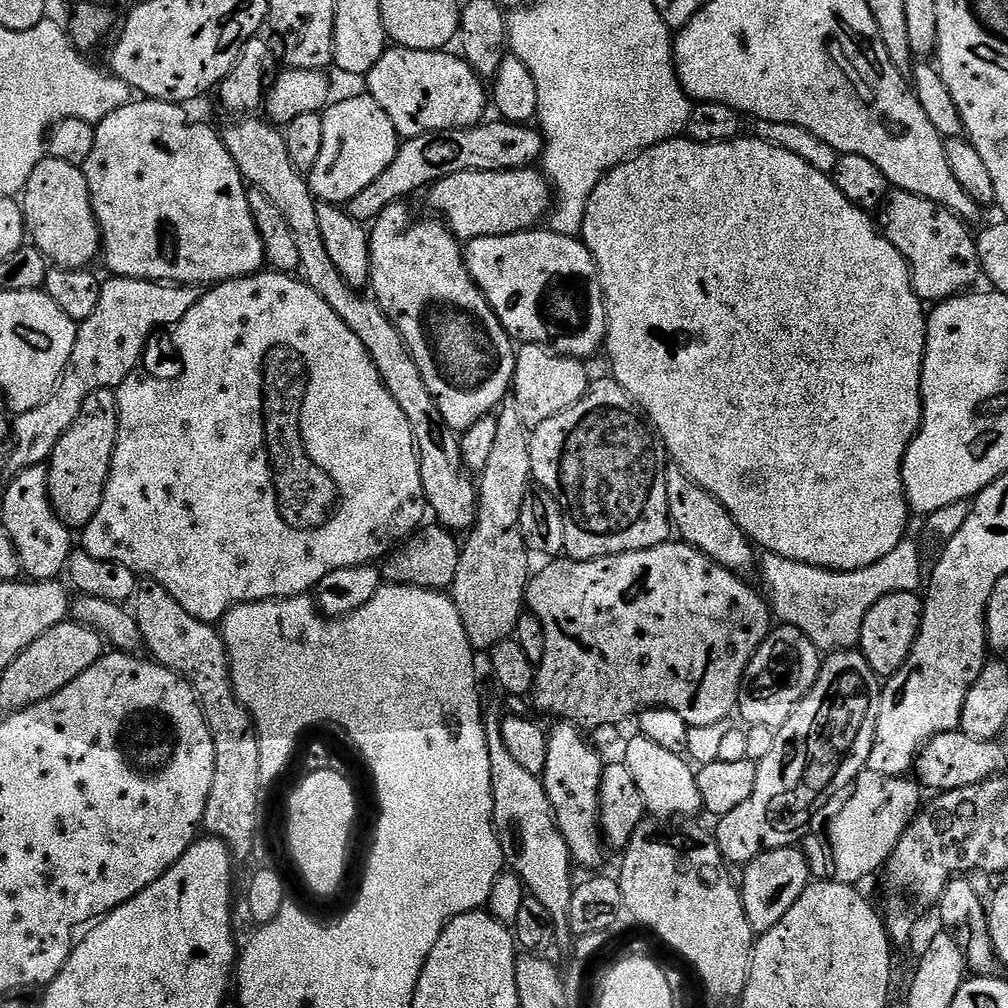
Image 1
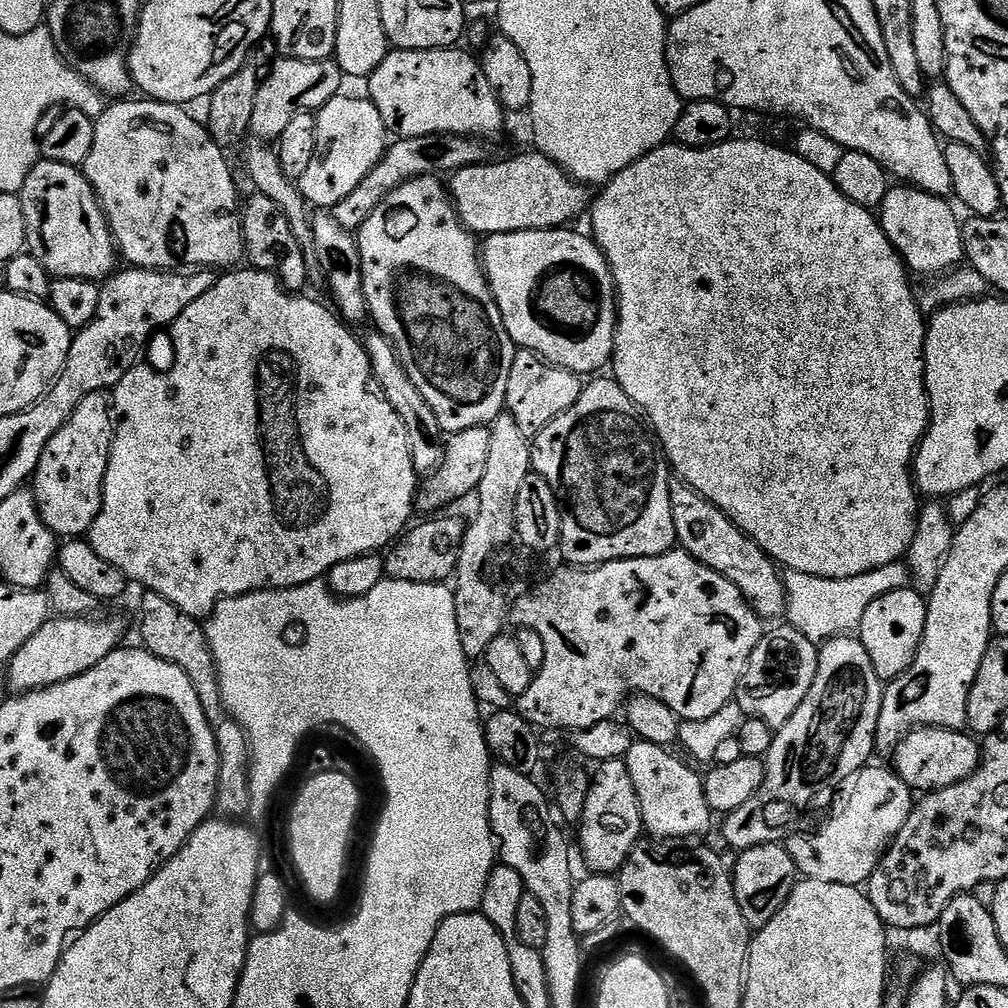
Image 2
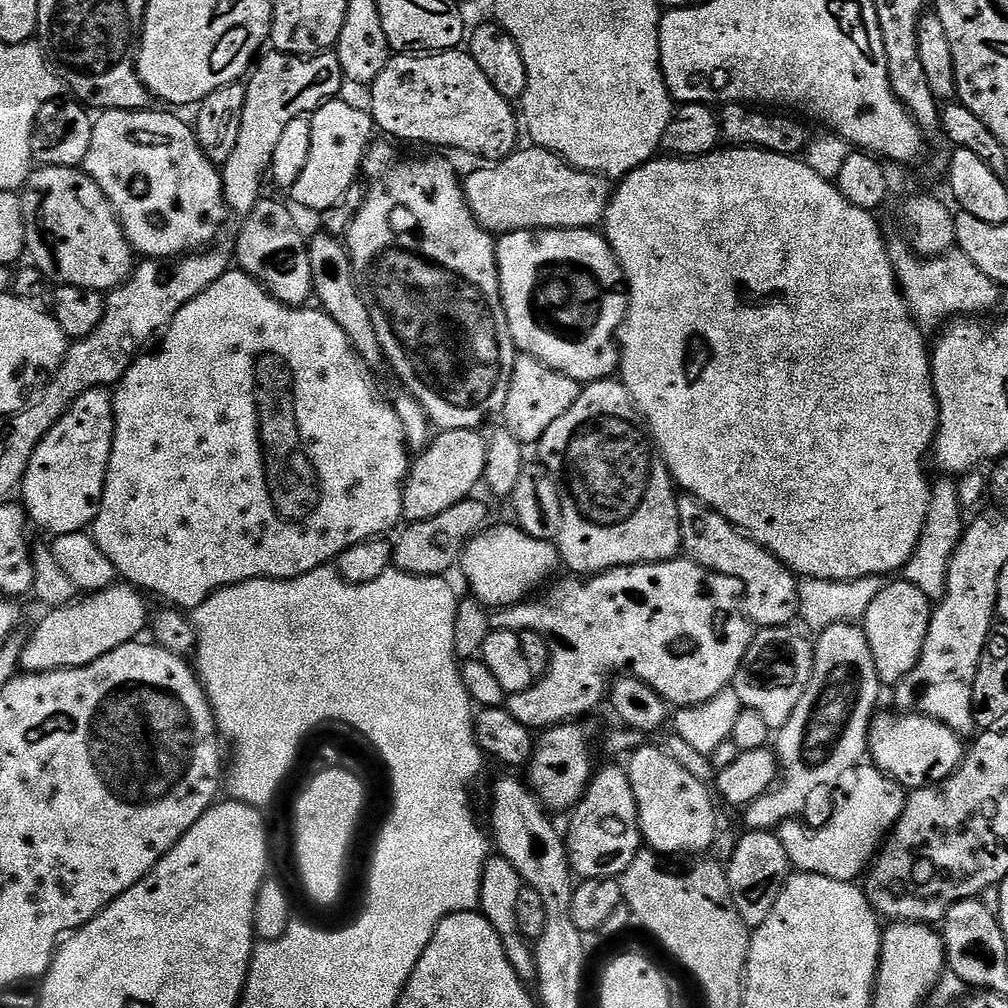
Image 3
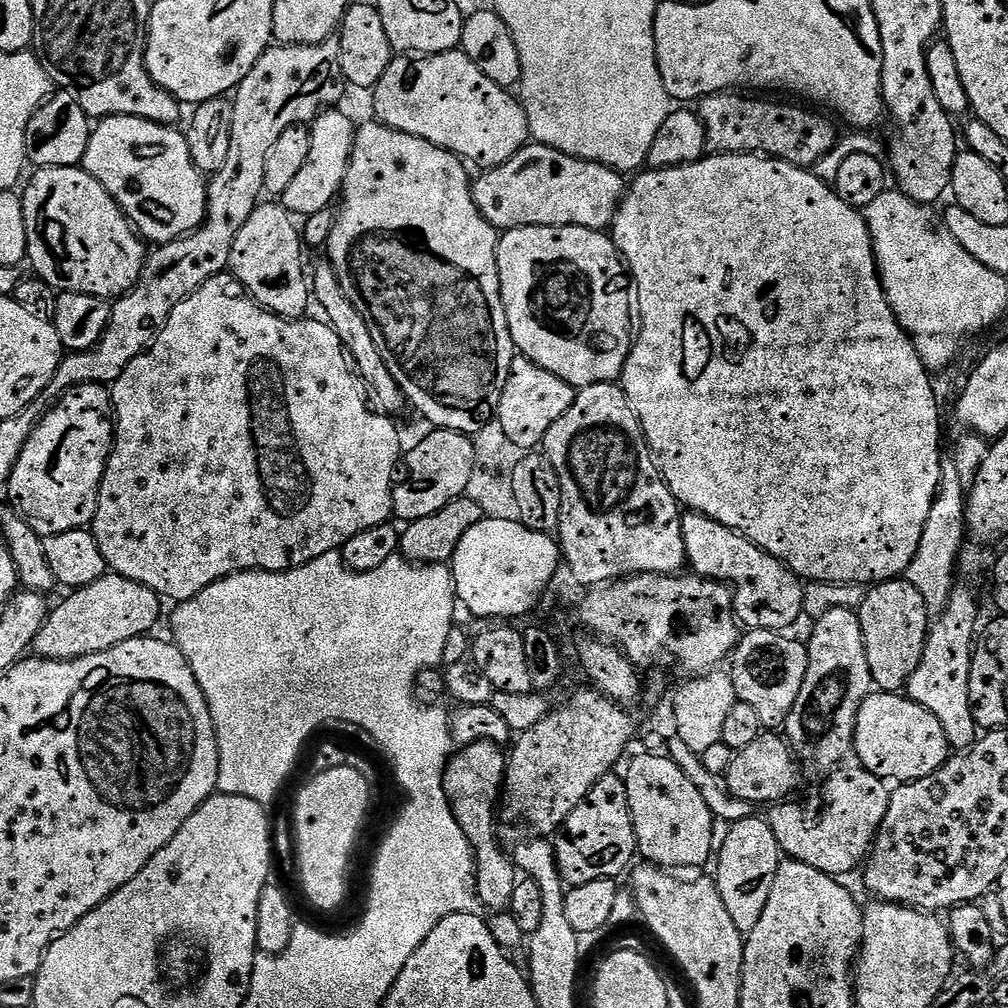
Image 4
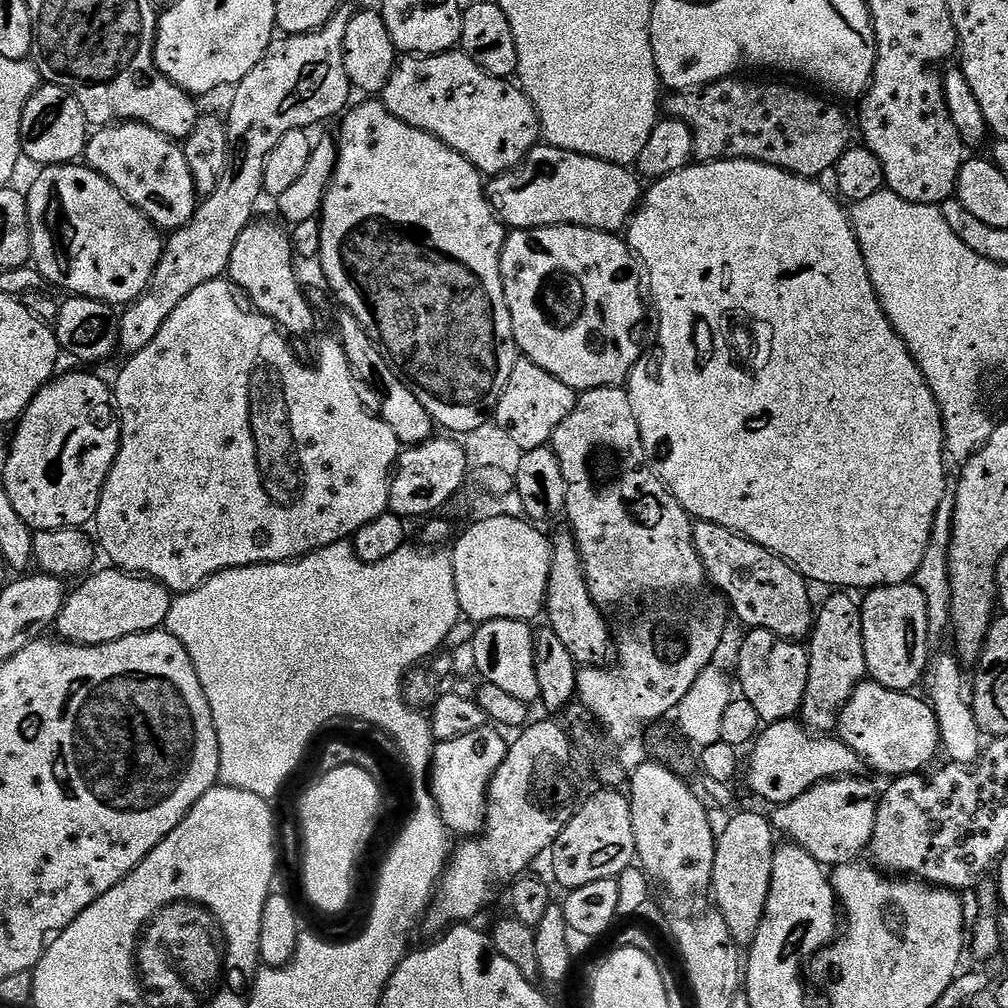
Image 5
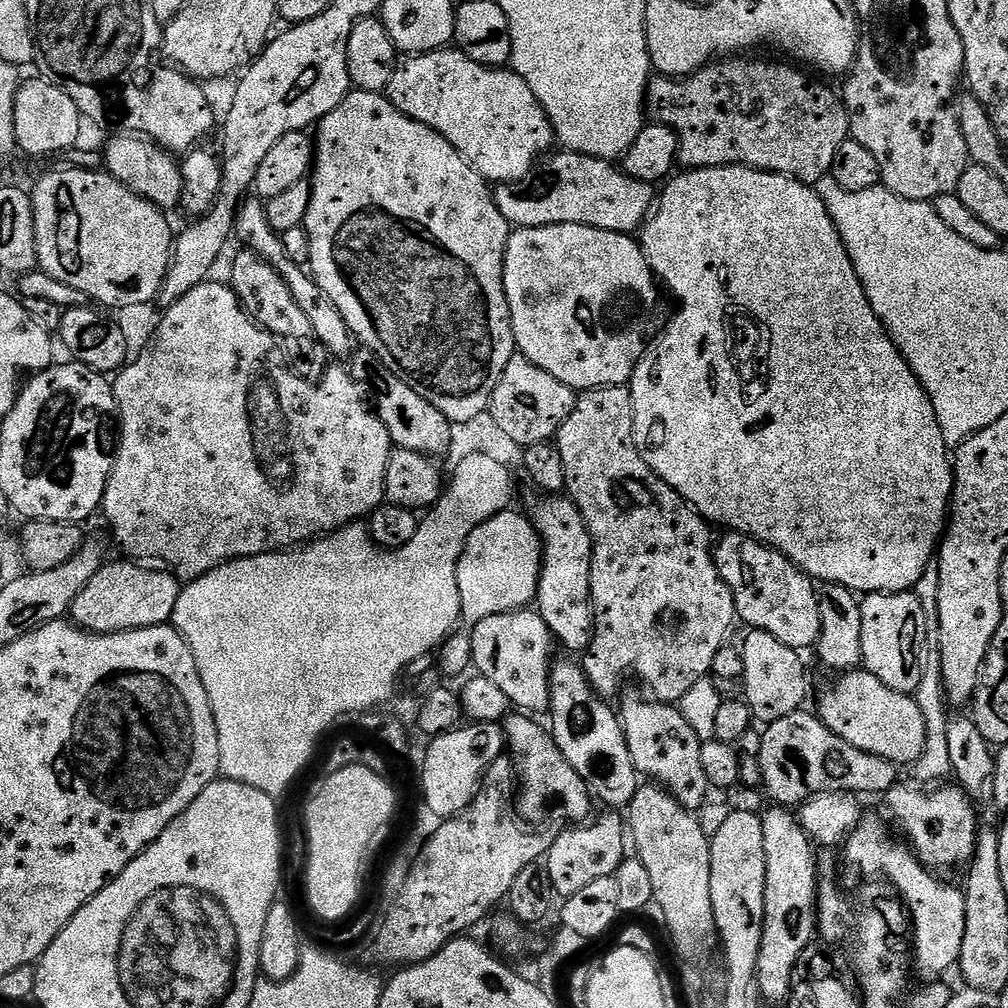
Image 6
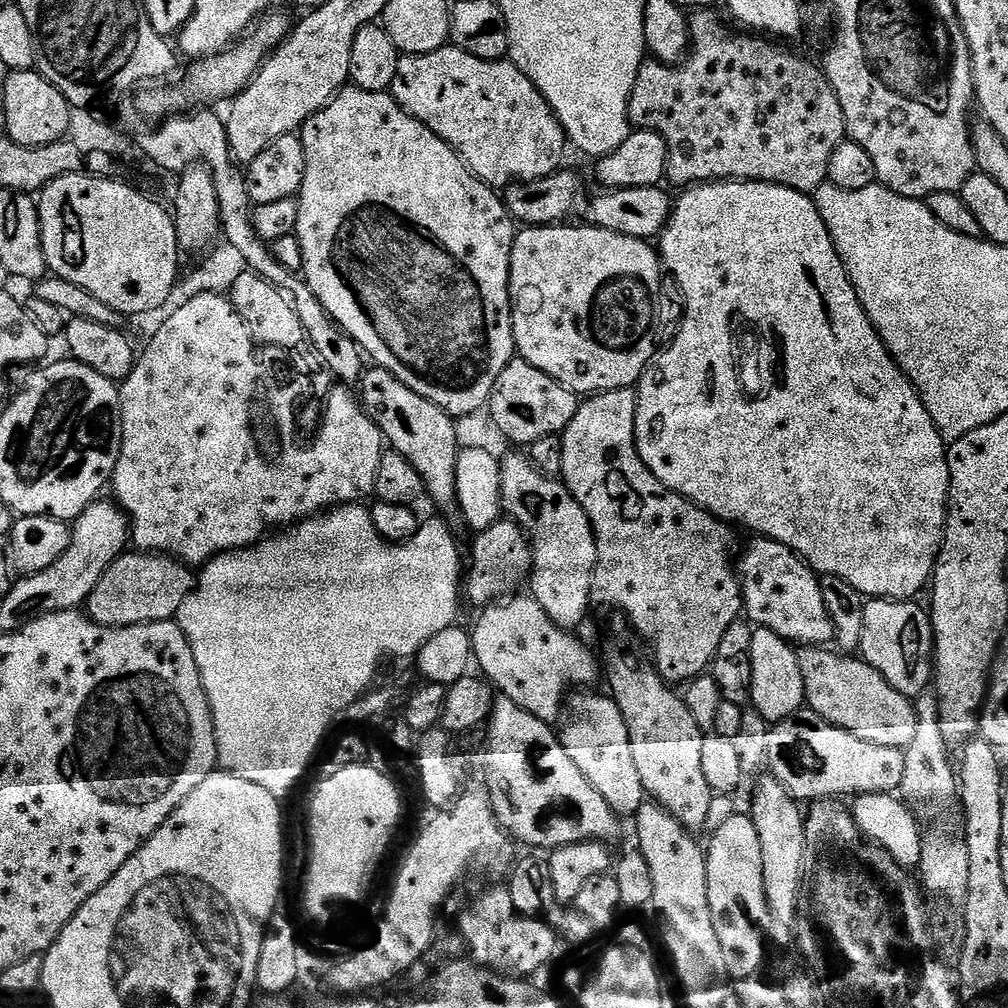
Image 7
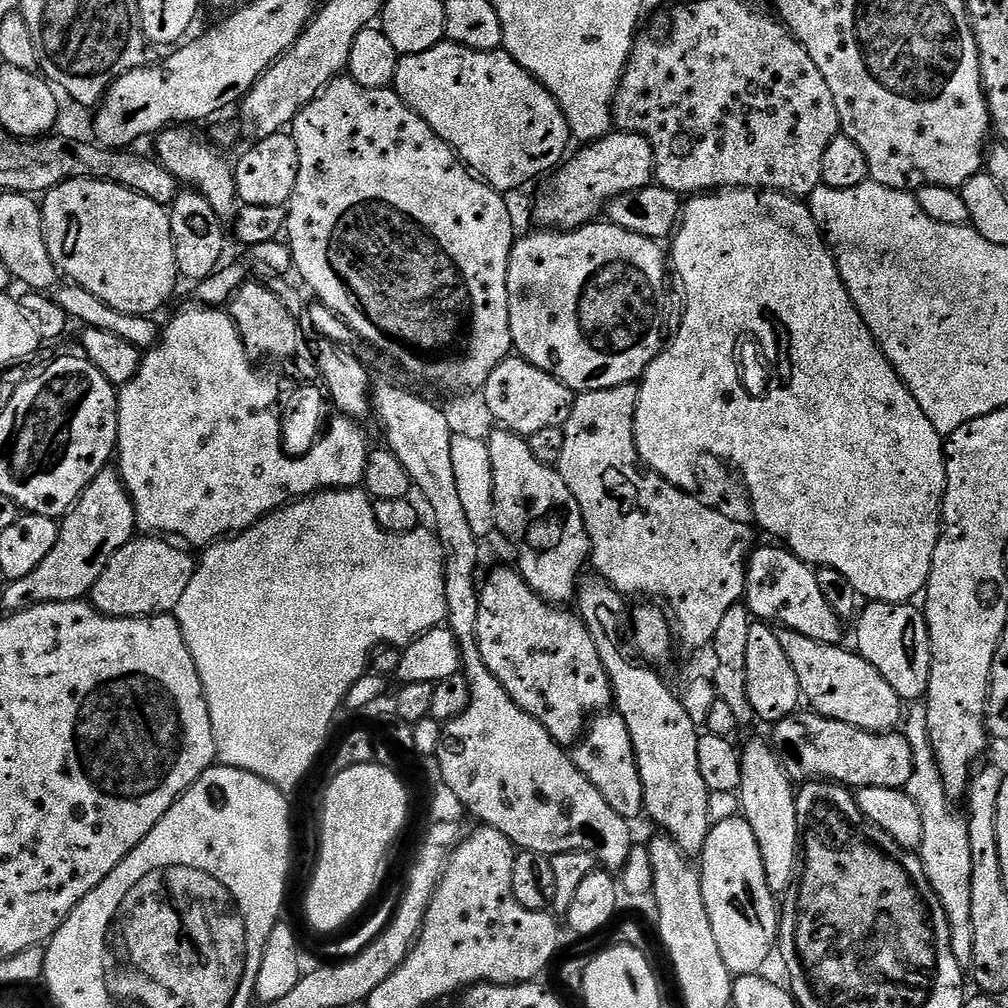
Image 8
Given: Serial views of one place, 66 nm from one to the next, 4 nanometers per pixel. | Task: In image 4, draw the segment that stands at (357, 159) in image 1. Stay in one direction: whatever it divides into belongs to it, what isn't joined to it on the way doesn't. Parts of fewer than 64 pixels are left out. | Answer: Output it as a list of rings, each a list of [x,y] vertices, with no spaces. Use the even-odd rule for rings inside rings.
[[[329,110],[320,113],[311,121],[310,155],[306,158],[306,166],[294,178],[294,182],[286,189],[282,203],[293,217],[307,218],[318,214],[318,210],[332,208],[332,199],[341,195],[346,178],[348,163],[356,141],[357,121],[352,121],[341,110]]]

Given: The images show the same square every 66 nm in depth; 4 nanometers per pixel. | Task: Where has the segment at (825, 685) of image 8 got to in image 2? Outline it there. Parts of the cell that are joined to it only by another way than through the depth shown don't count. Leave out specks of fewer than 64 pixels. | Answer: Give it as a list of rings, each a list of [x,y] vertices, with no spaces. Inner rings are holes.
[[[919,726],[903,733],[894,753],[896,759],[894,771],[916,794],[937,792],[946,786],[954,786],[962,782],[967,776],[976,772],[982,755],[981,745],[971,735],[968,735],[969,737],[964,735],[968,734],[951,728]]]

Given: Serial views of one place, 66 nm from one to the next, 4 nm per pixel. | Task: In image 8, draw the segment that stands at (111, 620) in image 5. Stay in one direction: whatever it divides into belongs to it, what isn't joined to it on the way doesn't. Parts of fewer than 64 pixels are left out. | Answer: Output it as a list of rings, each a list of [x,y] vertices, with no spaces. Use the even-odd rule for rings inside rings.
[[[144,534],[139,538],[122,546],[122,550],[106,562],[106,570],[102,570],[98,582],[94,582],[90,603],[104,616],[138,618],[175,613],[178,602],[182,602],[182,594],[186,594],[186,586],[190,586],[190,578],[196,573],[197,561],[194,556],[192,560],[193,553],[179,543],[156,534]]]

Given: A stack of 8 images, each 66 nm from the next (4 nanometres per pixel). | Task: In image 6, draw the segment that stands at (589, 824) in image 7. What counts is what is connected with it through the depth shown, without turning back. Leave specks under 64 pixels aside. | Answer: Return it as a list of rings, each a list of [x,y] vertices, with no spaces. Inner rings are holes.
[[[512,714],[509,715],[508,719],[503,721],[502,724],[506,748],[510,753],[511,763],[513,765],[520,764],[520,804],[518,800],[519,815],[521,817],[544,816],[551,810],[552,804],[560,804],[561,810],[564,811],[565,818],[572,820],[568,822],[587,821],[589,819],[588,811],[591,810],[592,804],[594,805],[594,800],[589,793],[587,784],[585,784],[584,779],[576,773],[574,766],[570,766],[570,762],[566,762],[562,750],[558,750],[558,746],[554,742],[551,731],[549,731],[545,725],[543,728],[542,725],[535,724],[532,720],[535,719],[528,714]]]

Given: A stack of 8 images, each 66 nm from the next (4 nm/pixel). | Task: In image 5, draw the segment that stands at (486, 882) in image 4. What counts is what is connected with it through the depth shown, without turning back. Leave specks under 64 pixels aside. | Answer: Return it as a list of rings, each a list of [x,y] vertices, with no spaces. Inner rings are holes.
[[[485,726],[470,734],[462,734],[462,738],[450,738],[439,741],[432,754],[430,769],[430,791],[436,800],[440,816],[449,833],[460,835],[460,838],[476,838],[484,831],[486,814],[488,813],[488,788],[492,785],[494,774],[498,774],[498,766],[506,762],[509,741],[504,740],[505,733],[496,726]]]

